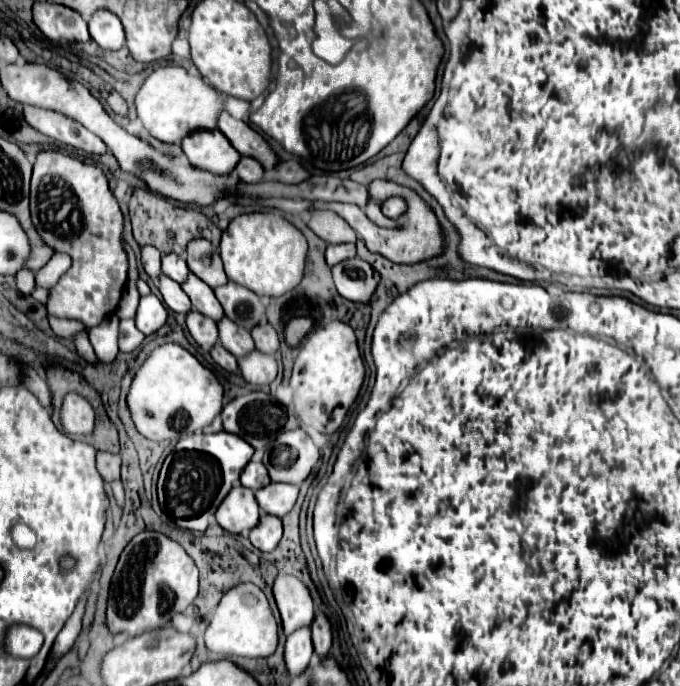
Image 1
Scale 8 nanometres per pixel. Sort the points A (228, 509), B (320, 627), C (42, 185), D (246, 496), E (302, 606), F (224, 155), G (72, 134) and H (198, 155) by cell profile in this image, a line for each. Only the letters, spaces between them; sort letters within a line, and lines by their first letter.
A D
B
C
E
F H
G

